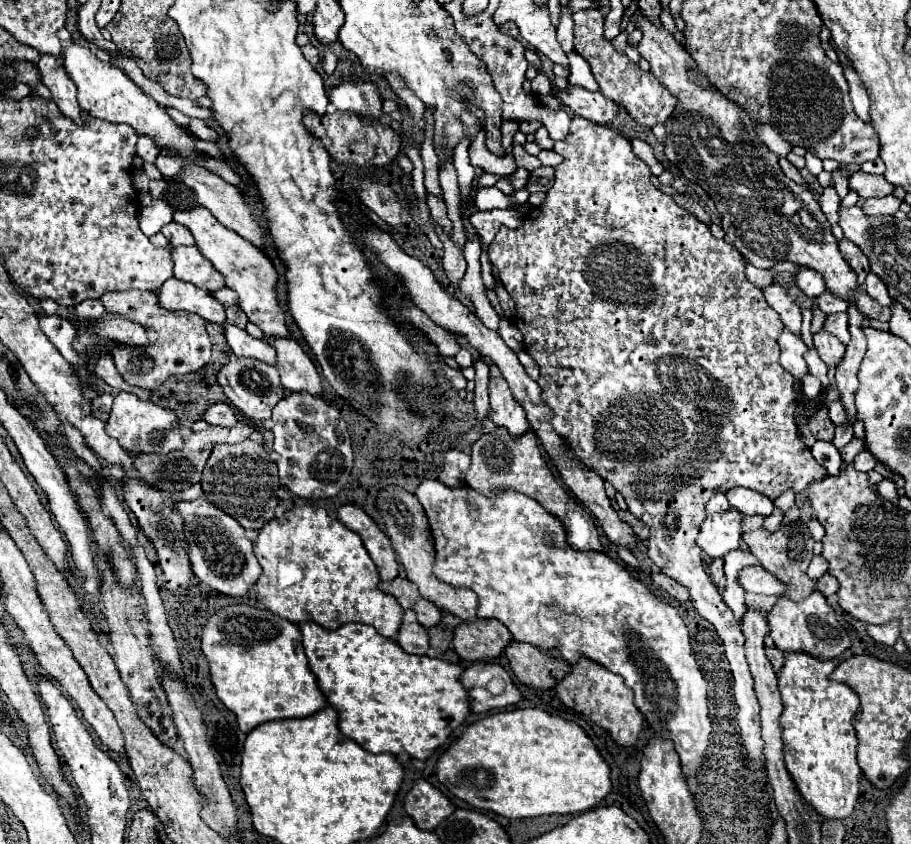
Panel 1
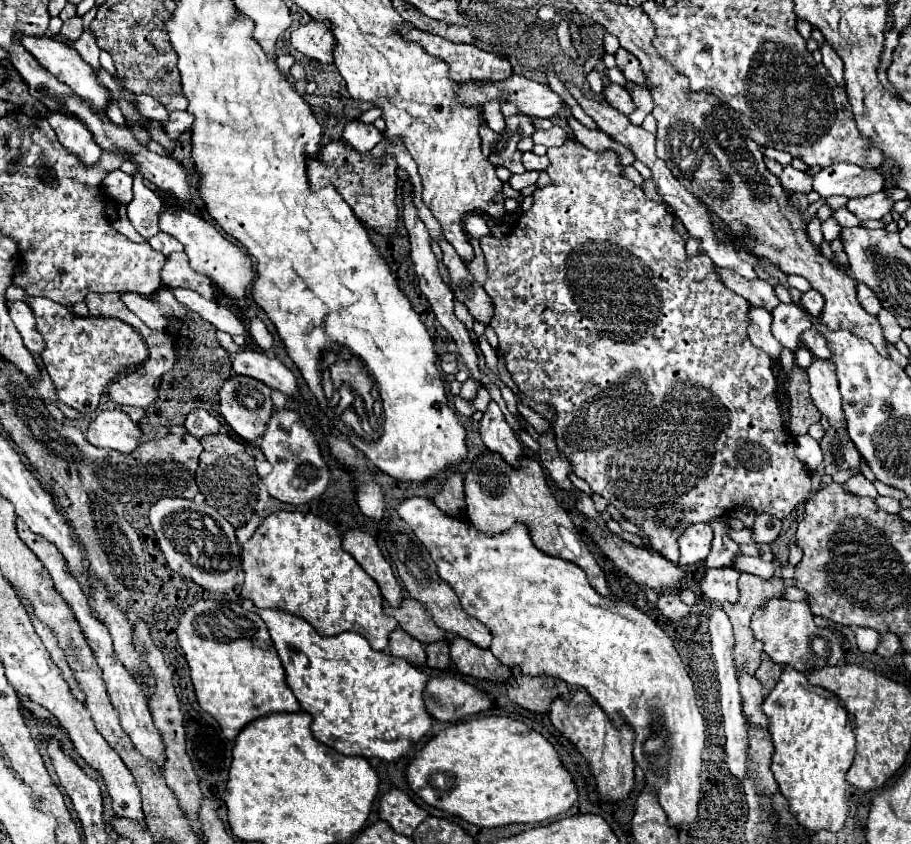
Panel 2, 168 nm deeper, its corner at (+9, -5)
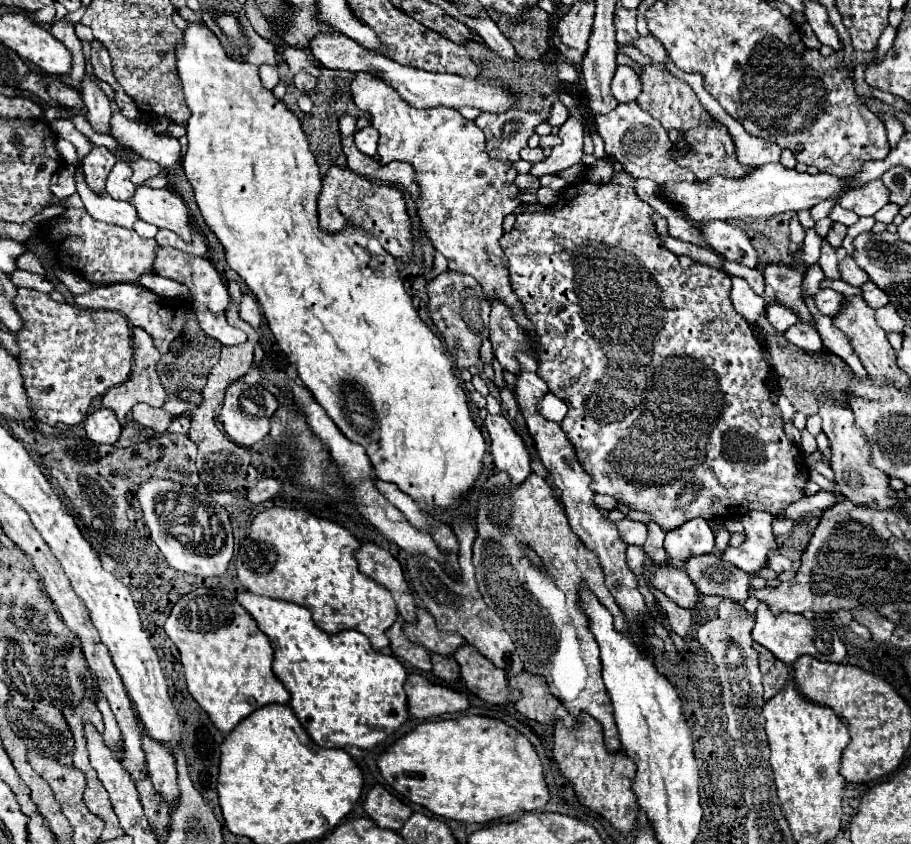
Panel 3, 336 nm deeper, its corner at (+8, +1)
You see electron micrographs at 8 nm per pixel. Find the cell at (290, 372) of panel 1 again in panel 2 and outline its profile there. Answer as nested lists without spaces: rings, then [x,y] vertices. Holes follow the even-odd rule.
[[[253,318],[253,320],[251,320],[249,332],[251,332],[255,344],[257,344],[263,352],[271,352],[271,350],[273,350],[273,336],[271,336],[271,332],[267,330],[267,326],[265,326],[259,318]]]

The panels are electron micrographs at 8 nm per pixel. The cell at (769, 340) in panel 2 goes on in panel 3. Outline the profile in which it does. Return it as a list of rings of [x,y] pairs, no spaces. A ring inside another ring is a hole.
[[[732,276],[730,298],[732,298],[732,304],[734,304],[736,312],[742,314],[744,320],[750,322],[750,324],[756,324],[758,316],[764,314],[764,304],[766,302],[758,294],[754,294],[754,290],[748,286],[748,282],[744,278]]]

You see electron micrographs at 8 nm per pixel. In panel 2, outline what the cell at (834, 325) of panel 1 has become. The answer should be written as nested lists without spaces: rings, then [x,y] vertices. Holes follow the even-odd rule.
[[[811,328],[811,330],[807,330],[807,332],[803,334],[803,346],[805,346],[813,356],[817,356],[817,358],[829,358],[829,356],[831,356],[831,348],[829,348],[827,338],[825,338],[821,332],[817,332],[815,328]]]

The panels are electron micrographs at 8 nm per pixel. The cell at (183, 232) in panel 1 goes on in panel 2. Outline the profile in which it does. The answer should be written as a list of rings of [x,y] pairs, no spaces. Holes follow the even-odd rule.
[[[159,232],[157,236],[153,236],[153,238],[149,240],[149,244],[151,244],[157,252],[163,252],[165,256],[183,250],[183,244],[181,244],[177,238],[173,238],[173,236],[165,234],[165,232]]]

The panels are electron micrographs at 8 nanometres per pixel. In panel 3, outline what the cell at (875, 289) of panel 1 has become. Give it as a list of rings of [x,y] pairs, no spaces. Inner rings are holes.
[[[866,282],[862,286],[862,292],[864,292],[864,300],[866,300],[866,304],[870,308],[882,308],[882,306],[886,306],[890,302],[888,296],[886,296],[886,292],[880,290],[874,282]]]

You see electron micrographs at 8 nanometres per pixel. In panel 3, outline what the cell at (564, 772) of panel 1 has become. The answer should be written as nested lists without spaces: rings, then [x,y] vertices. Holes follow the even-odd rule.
[[[460,716],[456,720],[422,722],[376,760],[382,778],[404,798],[436,816],[486,824],[520,812],[542,808],[550,794],[542,776],[542,762],[526,736],[502,720]]]

